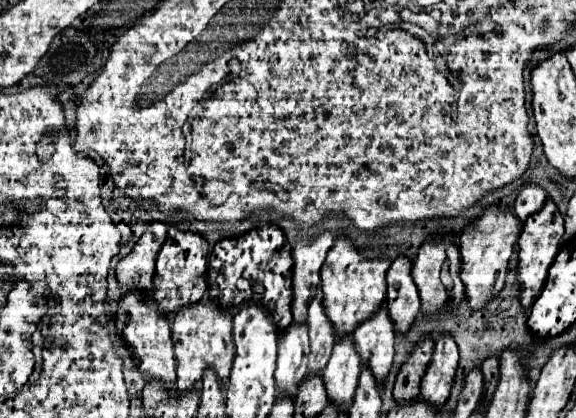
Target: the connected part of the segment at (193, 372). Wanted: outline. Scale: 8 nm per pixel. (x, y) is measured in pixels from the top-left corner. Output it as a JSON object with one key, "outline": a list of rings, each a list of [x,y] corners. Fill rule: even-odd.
{"outline":[[[193,304],[181,308],[173,316],[171,336],[175,344],[175,360],[177,360],[177,392],[187,392],[189,388],[197,388],[201,384],[203,372],[207,368],[215,370],[217,378],[227,384],[233,356],[235,356],[235,344],[233,344],[233,326],[231,326],[231,312],[223,310],[215,304]]]}

